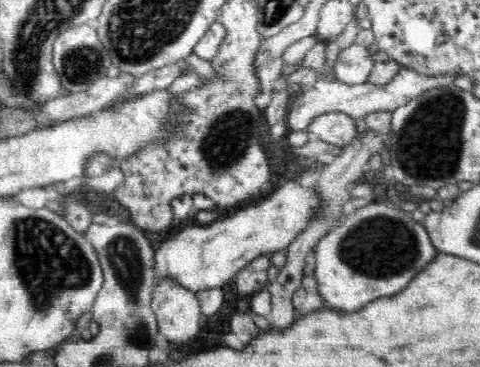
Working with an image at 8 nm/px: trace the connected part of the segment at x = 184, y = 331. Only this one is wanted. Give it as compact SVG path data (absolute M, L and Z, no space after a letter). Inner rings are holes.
M159 278L152 292L151 308L157 319L158 332L165 335L171 342L194 342L201 330L199 306L196 294L188 288L176 284L172 278Z

